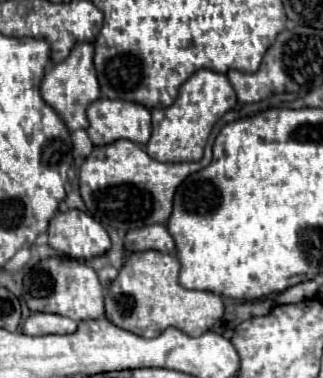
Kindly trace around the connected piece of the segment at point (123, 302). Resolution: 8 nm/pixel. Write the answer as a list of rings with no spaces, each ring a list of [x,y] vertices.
[[[157,250],[133,252],[105,294],[105,316],[119,328],[143,338],[155,338],[169,326],[175,326],[189,336],[205,334],[223,316],[223,300],[215,292],[197,292],[183,288],[179,284],[179,268],[179,260],[173,254],[163,254]]]

